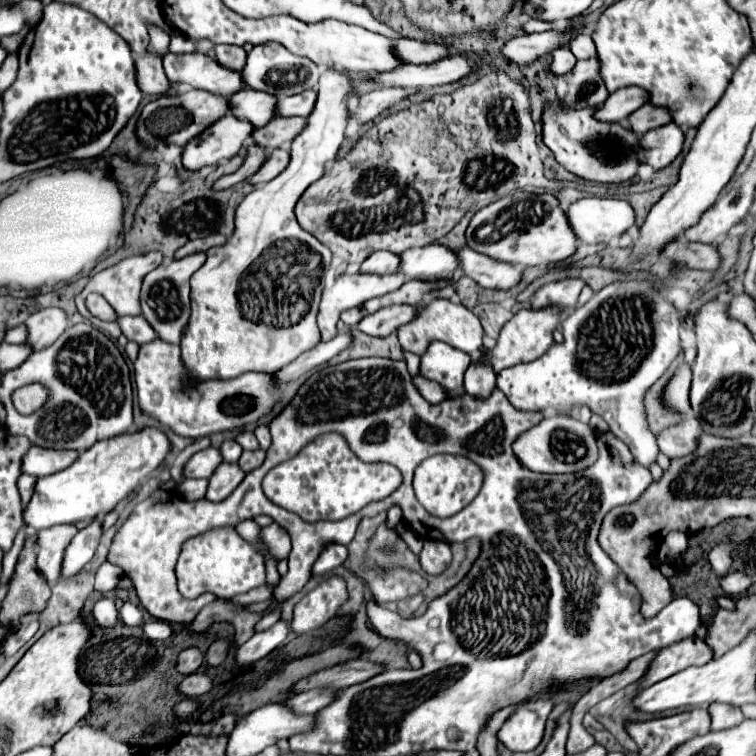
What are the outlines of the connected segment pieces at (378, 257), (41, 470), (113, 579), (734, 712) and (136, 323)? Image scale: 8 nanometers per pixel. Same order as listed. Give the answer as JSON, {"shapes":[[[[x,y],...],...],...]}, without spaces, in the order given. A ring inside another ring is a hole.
{"shapes":[[[[376,250],[360,264],[360,272],[370,274],[390,274],[396,270],[398,270],[398,258],[388,250]]],[[[30,446],[30,450],[22,458],[22,472],[30,476],[48,476],[58,470],[64,470],[78,458],[74,450],[42,450],[40,446]]],[[[104,562],[98,572],[96,572],[96,582],[94,582],[94,588],[98,592],[110,592],[116,588],[118,580],[122,576],[122,570],[110,562]]],[[[714,702],[714,704],[710,704],[708,712],[712,716],[712,730],[734,728],[744,720],[742,710],[738,706],[730,706],[730,704],[716,704]]],[[[120,316],[120,318],[116,318],[116,322],[120,324],[122,334],[128,340],[136,342],[138,346],[156,340],[156,332],[152,330],[152,326],[142,316]]]]}

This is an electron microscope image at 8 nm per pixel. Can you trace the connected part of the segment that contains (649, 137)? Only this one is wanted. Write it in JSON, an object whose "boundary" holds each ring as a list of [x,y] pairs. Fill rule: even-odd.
{"boundary":[[[664,124],[656,130],[648,130],[644,136],[640,136],[640,148],[642,148],[640,160],[642,164],[660,170],[680,154],[682,142],[684,142],[684,130],[678,130],[678,126],[674,124]]]}

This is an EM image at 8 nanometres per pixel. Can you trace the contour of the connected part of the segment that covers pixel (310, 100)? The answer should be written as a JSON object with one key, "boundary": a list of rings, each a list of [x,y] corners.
{"boundary":[[[306,90],[290,98],[280,98],[274,106],[274,116],[302,116],[308,118],[316,102],[316,90]]]}

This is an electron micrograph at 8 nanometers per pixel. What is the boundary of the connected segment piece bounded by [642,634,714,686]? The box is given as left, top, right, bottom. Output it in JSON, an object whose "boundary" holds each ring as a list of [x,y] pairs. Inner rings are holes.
{"boundary":[[[692,634],[676,644],[662,648],[662,652],[652,662],[648,674],[644,676],[642,684],[652,686],[652,684],[676,674],[678,670],[684,670],[690,666],[702,666],[702,664],[710,662],[712,658],[714,658],[712,648],[702,638]]]}

